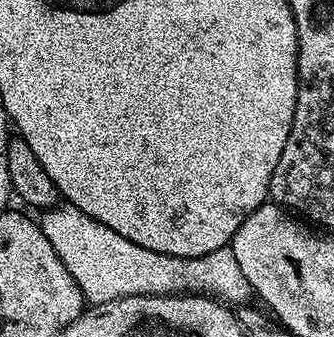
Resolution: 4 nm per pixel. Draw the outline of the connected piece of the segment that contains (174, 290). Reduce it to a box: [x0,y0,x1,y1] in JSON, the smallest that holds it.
[38,204,253,306]

